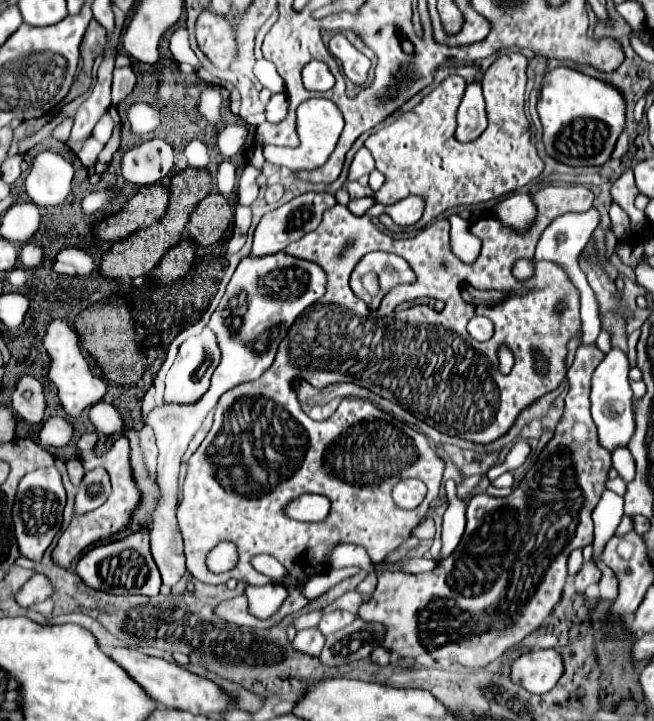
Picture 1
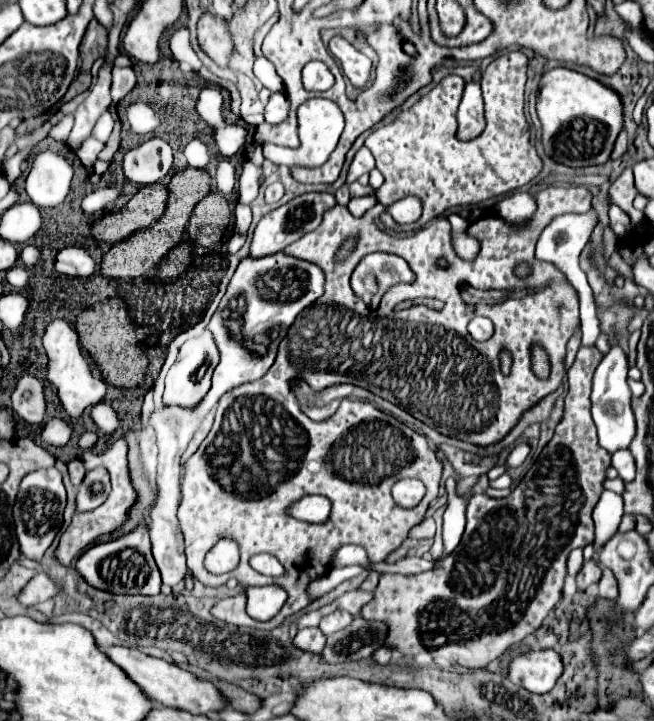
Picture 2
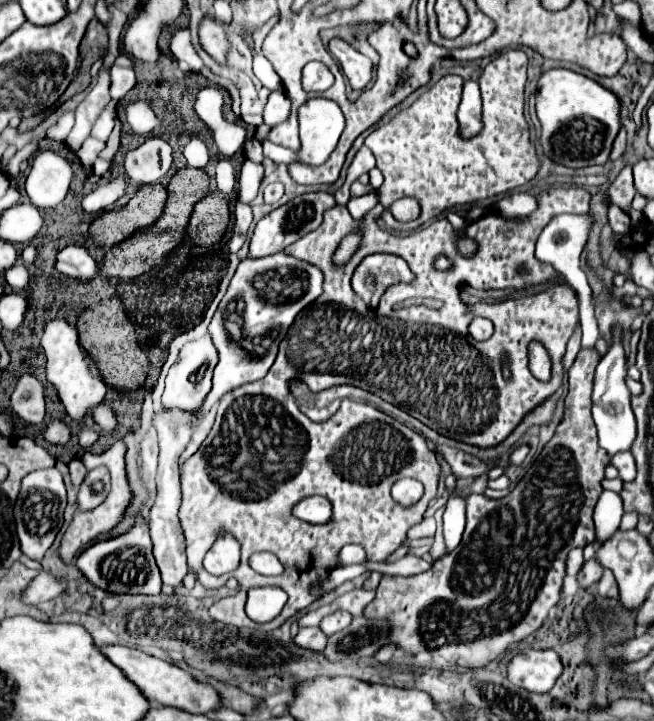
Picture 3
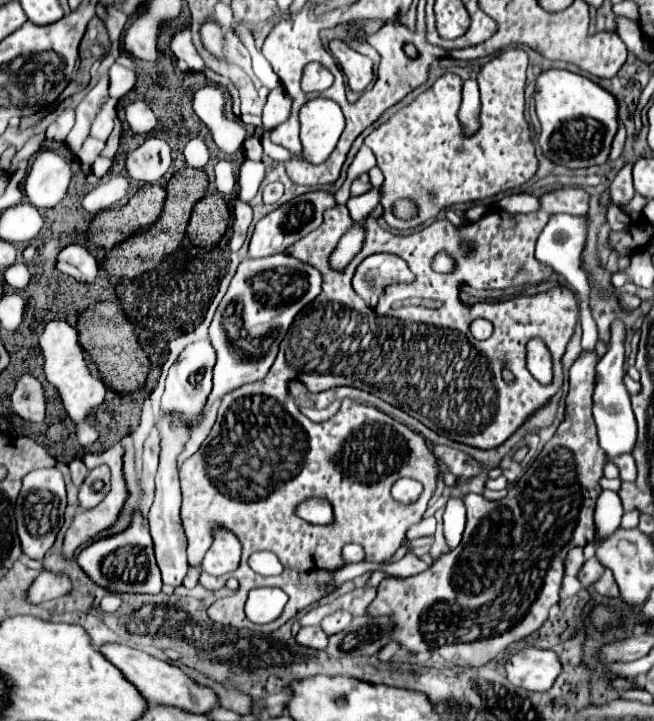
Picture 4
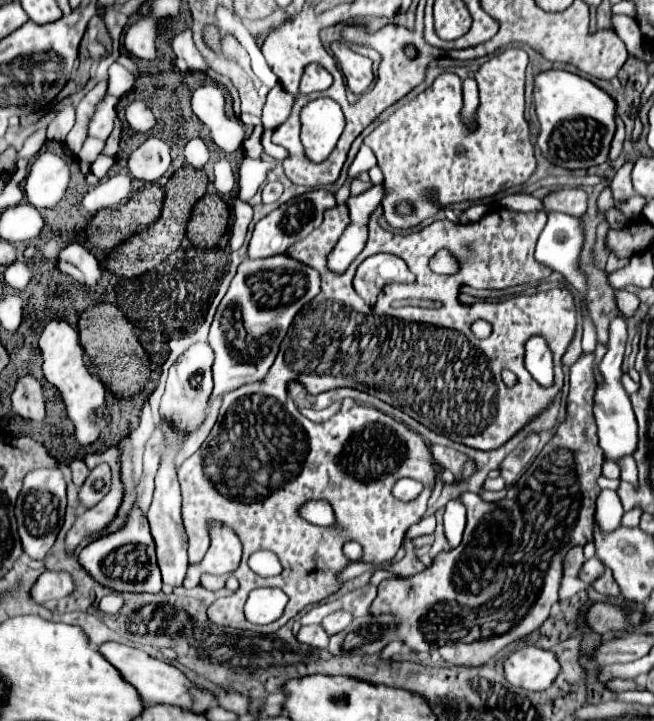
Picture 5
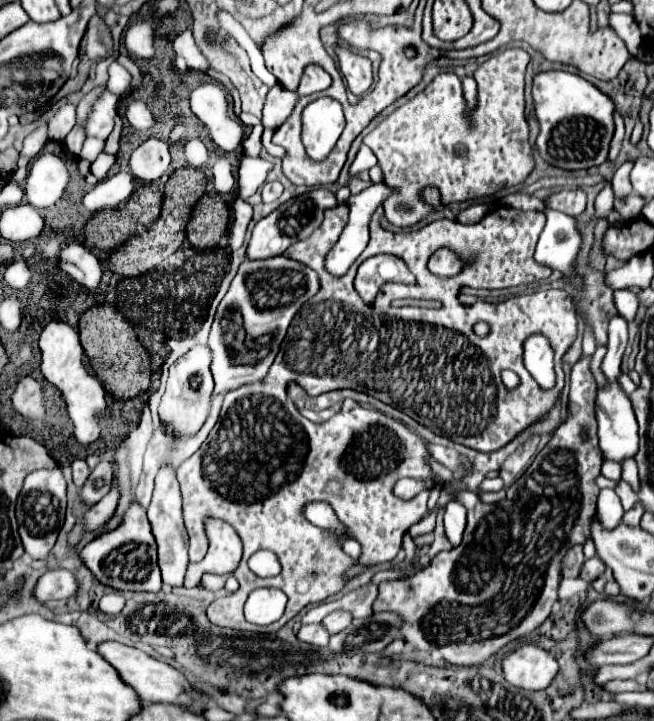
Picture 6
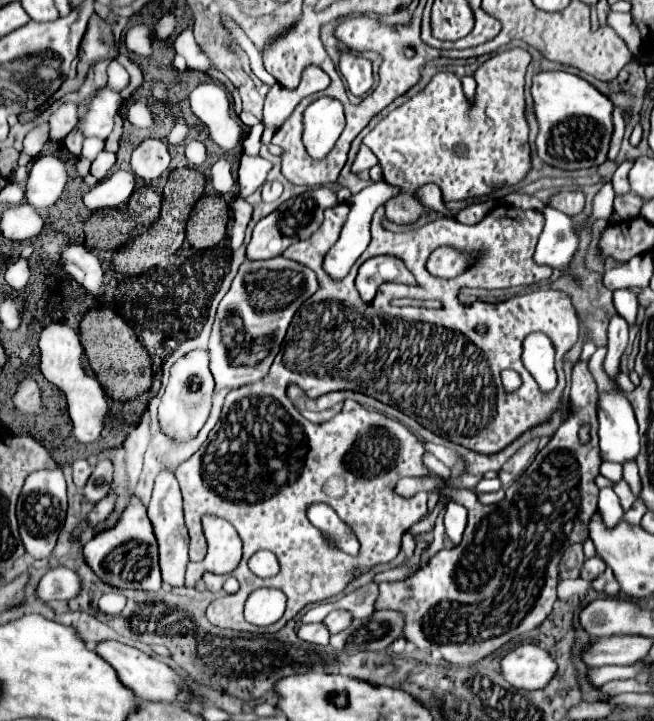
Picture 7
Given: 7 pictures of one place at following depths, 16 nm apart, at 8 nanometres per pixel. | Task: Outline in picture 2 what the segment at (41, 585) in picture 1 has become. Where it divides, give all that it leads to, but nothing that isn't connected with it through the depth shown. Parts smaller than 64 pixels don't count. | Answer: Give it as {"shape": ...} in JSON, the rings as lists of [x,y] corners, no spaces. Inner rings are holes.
{"shape":[[[40,572],[20,592],[20,602],[24,606],[34,606],[34,604],[40,604],[44,600],[50,600],[58,592],[60,592],[60,586],[56,586],[56,582],[46,572]]]}

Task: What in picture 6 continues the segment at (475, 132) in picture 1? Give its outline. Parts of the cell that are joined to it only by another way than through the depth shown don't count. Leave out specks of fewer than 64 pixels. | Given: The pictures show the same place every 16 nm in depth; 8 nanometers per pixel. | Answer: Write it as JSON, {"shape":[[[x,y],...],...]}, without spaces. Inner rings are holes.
{"shape":[[[464,76],[462,86],[464,86],[464,98],[468,104],[468,110],[472,110],[476,106],[476,80],[472,76]]]}

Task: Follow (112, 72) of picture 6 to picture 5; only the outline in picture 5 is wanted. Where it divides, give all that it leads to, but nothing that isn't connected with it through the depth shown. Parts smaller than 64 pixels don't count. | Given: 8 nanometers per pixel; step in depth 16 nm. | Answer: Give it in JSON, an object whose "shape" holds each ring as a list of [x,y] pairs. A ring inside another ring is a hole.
{"shape":[[[114,62],[110,66],[108,74],[110,74],[110,78],[108,78],[108,92],[118,96],[118,98],[124,96],[132,88],[132,84],[134,84],[134,76],[124,66],[120,66],[118,62]]]}

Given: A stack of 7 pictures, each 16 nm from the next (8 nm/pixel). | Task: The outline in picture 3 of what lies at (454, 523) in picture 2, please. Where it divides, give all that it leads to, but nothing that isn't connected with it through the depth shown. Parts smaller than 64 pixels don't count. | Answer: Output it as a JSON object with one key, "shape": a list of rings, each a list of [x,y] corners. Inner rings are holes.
{"shape":[[[449,475],[445,479],[445,485],[450,491],[450,495],[446,504],[446,512],[444,512],[444,540],[446,540],[446,548],[450,552],[460,544],[462,532],[464,532],[466,504],[462,497],[453,494],[456,487],[456,478],[453,475]]]}

